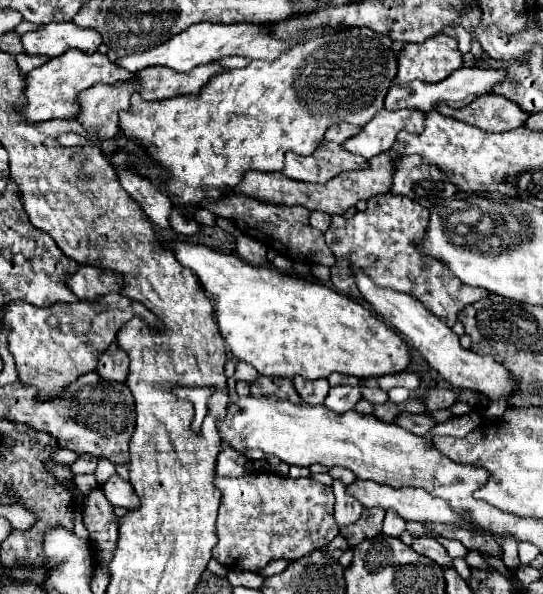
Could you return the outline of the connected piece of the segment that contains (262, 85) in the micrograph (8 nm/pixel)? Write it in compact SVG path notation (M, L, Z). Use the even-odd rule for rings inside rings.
M356 26L300 42L288 52L282 52L274 62L250 60L246 68L224 70L212 76L198 96L184 94L146 102L134 92L130 110L122 112L120 128L126 138L136 136L138 142L150 150L150 156L170 172L166 192L180 198L180 208L198 206L202 198L220 198L220 192L228 186L236 186L246 170L280 172L288 150L302 156L312 154L332 124L350 122L362 128L384 106L384 96L392 86L396 72L398 54L392 50L392 38Z

